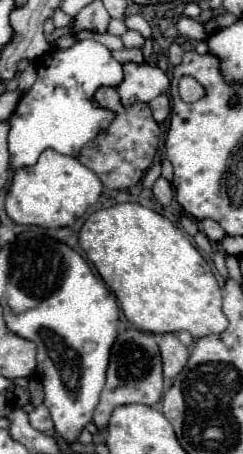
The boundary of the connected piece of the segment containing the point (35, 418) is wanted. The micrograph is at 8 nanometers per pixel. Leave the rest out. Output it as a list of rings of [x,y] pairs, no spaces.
[[[38,405],[32,413],[30,413],[30,423],[32,427],[36,427],[38,431],[44,431],[48,435],[54,435],[54,427],[52,427],[52,419],[48,415],[48,409],[44,405]]]

